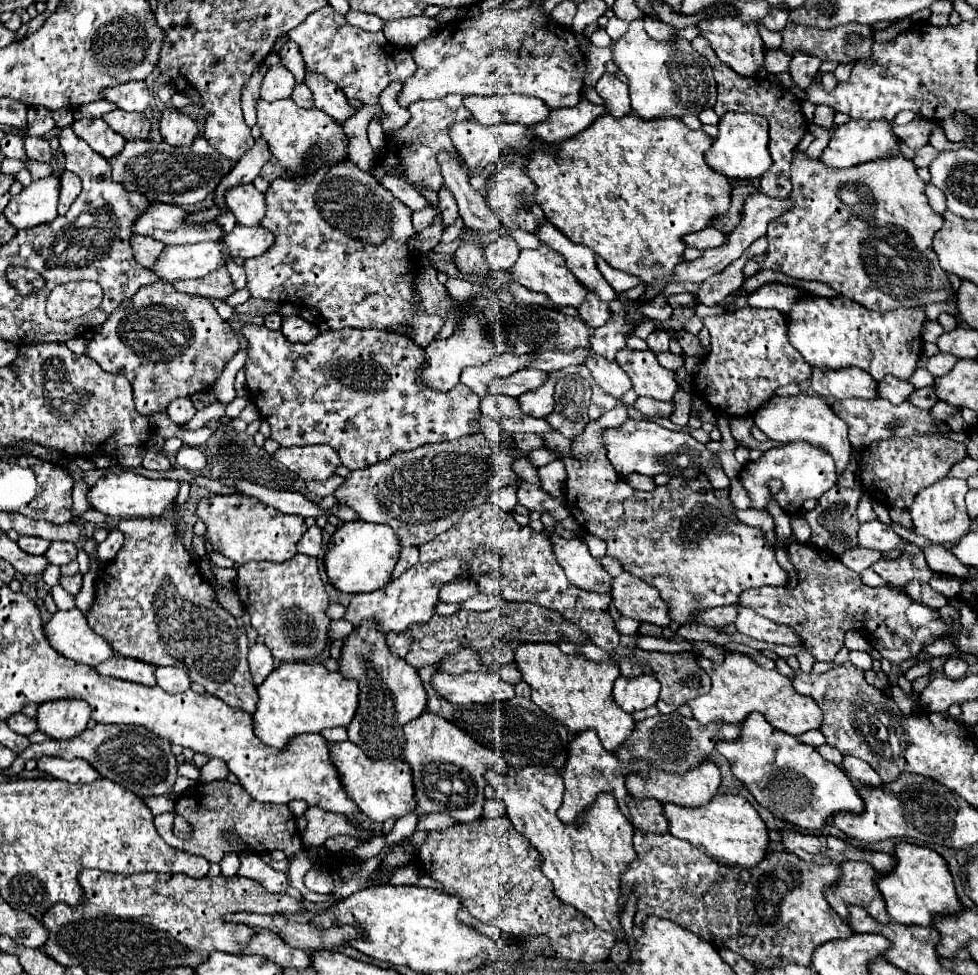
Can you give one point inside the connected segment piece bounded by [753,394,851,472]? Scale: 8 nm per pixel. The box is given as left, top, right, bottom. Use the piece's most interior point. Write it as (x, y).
(784, 418)

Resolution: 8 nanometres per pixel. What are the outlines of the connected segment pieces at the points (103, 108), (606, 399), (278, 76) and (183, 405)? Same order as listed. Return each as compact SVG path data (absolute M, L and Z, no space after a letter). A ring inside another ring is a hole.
M101 100L101 102L91 102L89 106L79 106L73 117L75 120L81 118L101 118L105 112L111 112L113 108L117 108L113 102L107 102L107 100Z
M591 384L591 390L593 390L593 396L591 396L591 404L589 404L589 418L597 420L601 414L605 414L607 410L615 408L619 400L615 400L609 394L605 394L597 384Z
M283 66L269 68L269 72L265 74L265 80L263 80L263 86L261 86L261 98L265 102L289 98L293 92L293 86L295 86L295 78L287 68L283 68Z
M177 398L177 400L173 400L169 404L169 410L167 410L169 418L175 424L187 424L195 416L195 412L197 410L195 410L195 406L193 406L193 402L189 398Z

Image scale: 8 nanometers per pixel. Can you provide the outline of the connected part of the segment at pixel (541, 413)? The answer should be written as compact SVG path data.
M565 368L565 370L557 370L551 372L549 380L539 386L537 390L531 390L529 394L519 396L519 406L525 414L533 416L533 418L547 418L553 410L555 410L555 380L563 378L565 374L573 374L573 368Z

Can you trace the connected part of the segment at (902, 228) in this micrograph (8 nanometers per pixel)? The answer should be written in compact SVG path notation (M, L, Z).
M797 148L793 154L791 184L789 200L793 206L783 216L771 220L767 228L769 256L763 262L747 260L743 268L745 280L749 280L759 268L779 270L791 278L825 282L843 296L879 312L917 308L955 298L949 276L941 270L937 254L933 252L933 236L941 230L943 216L933 212L927 204L925 184L917 176L915 164L903 154L851 168L833 168Z

